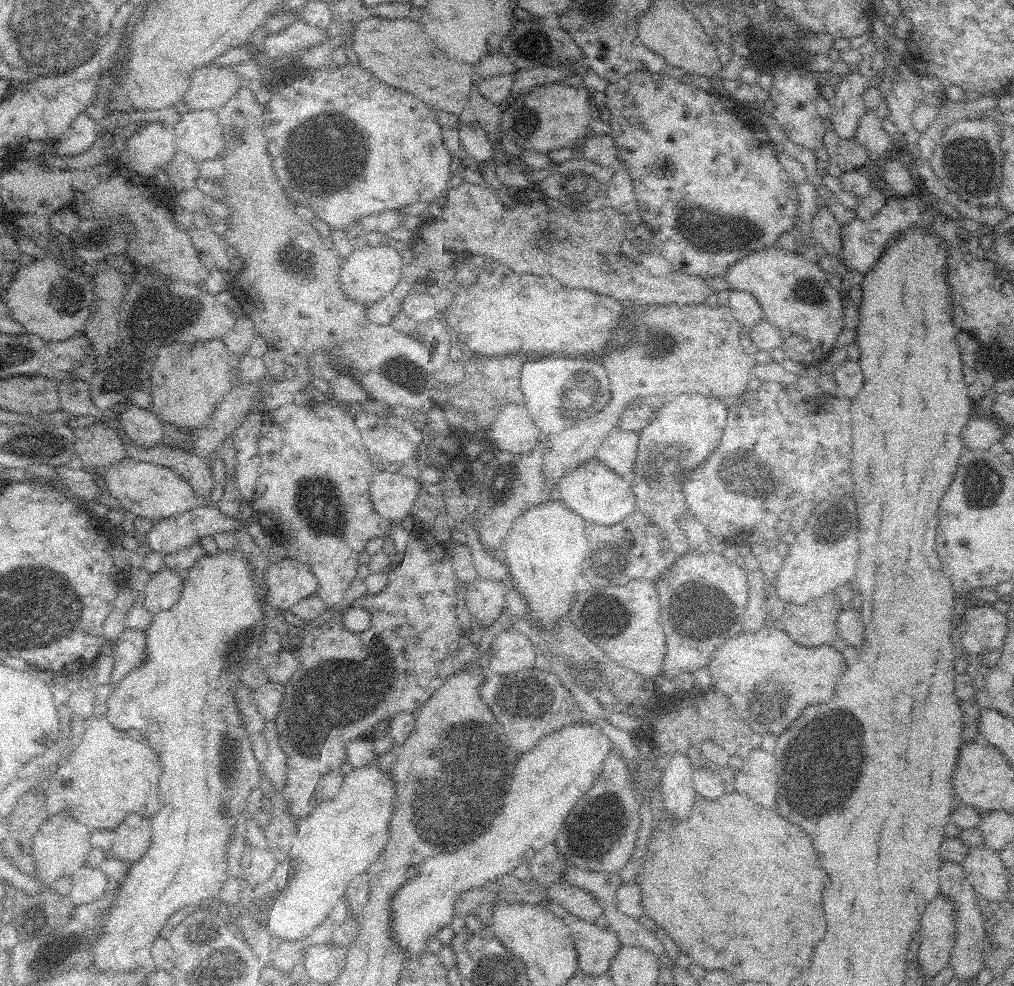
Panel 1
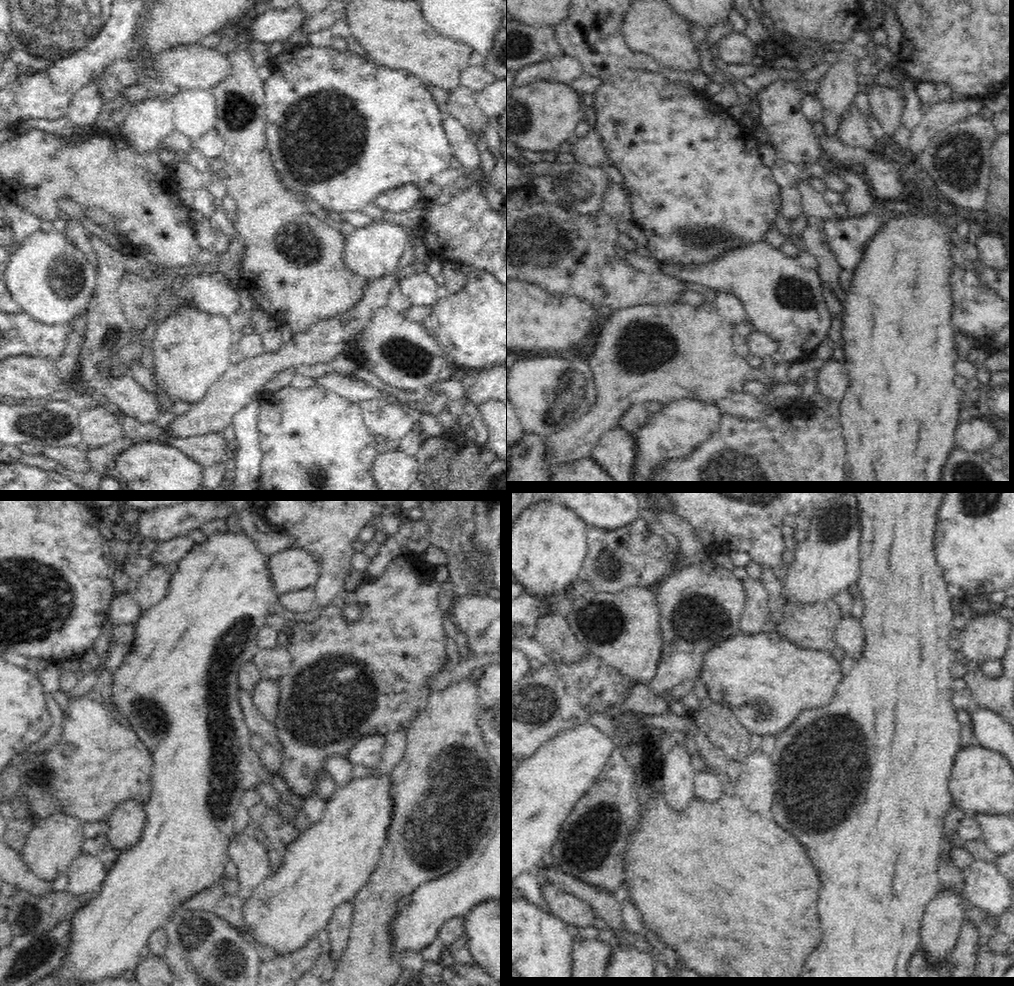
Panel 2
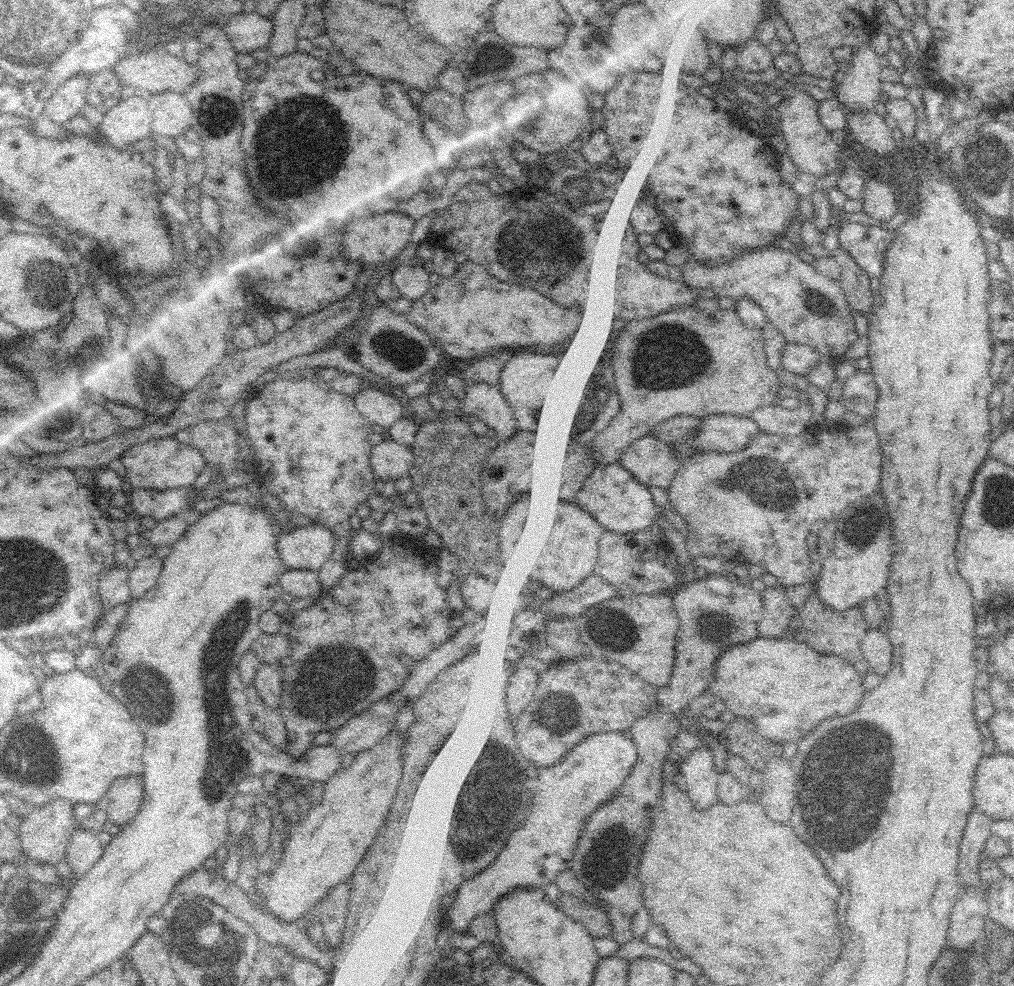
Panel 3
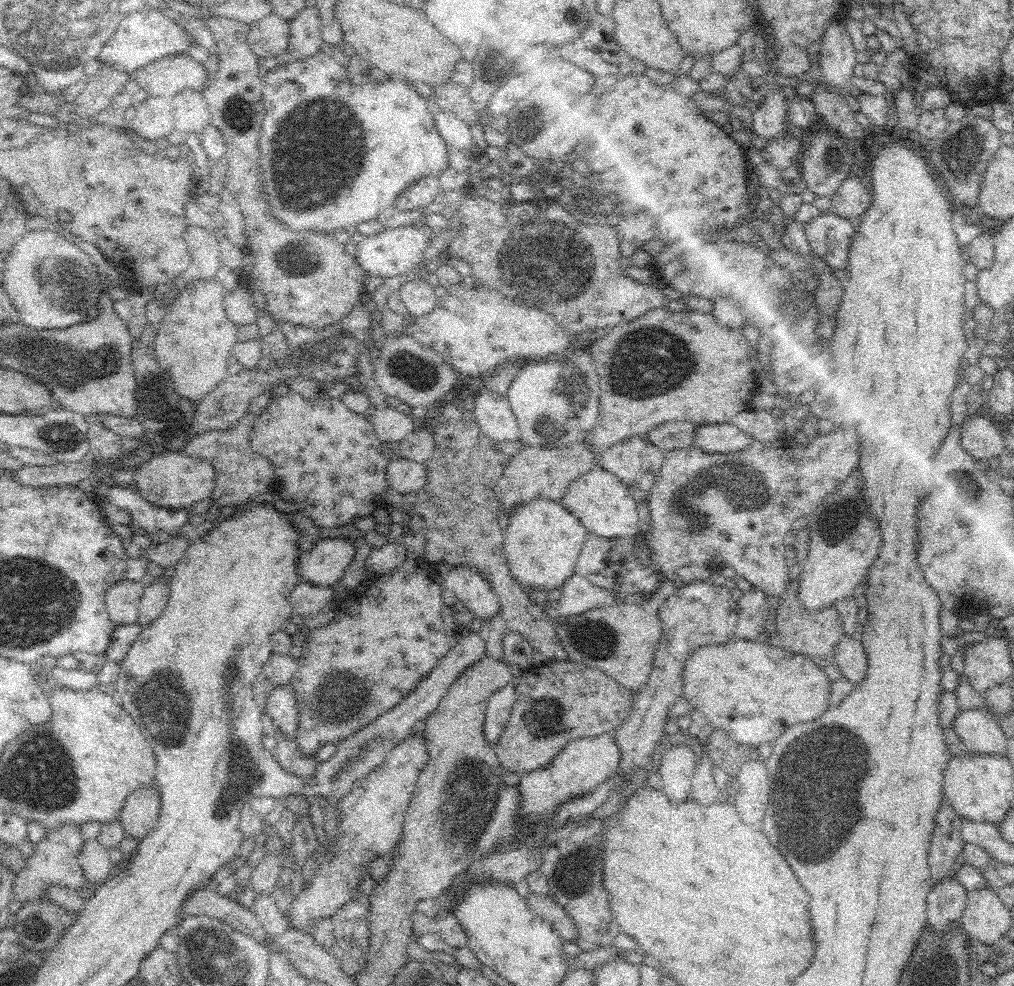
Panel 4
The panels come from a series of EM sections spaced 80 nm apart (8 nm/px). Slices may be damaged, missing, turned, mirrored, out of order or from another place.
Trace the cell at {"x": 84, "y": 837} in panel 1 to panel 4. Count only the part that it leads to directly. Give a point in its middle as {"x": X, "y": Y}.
{"x": 55, "y": 861}

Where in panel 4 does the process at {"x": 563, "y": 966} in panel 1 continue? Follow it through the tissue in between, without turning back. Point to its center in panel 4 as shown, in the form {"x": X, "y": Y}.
{"x": 504, "y": 932}

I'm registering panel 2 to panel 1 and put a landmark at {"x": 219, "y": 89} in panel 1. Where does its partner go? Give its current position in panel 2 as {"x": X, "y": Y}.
{"x": 221, "y": 69}

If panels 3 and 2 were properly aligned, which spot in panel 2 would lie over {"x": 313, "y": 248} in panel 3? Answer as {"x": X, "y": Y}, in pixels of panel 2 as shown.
{"x": 316, "y": 256}

